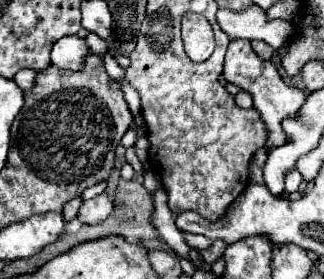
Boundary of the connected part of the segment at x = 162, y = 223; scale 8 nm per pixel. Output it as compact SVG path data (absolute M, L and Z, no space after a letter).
M160 189L154 193L154 215L152 221L160 233L160 237L164 239L164 243L182 259L190 261L190 245L184 241L184 237L180 235L176 223L174 223L174 215L166 205L166 191Z

